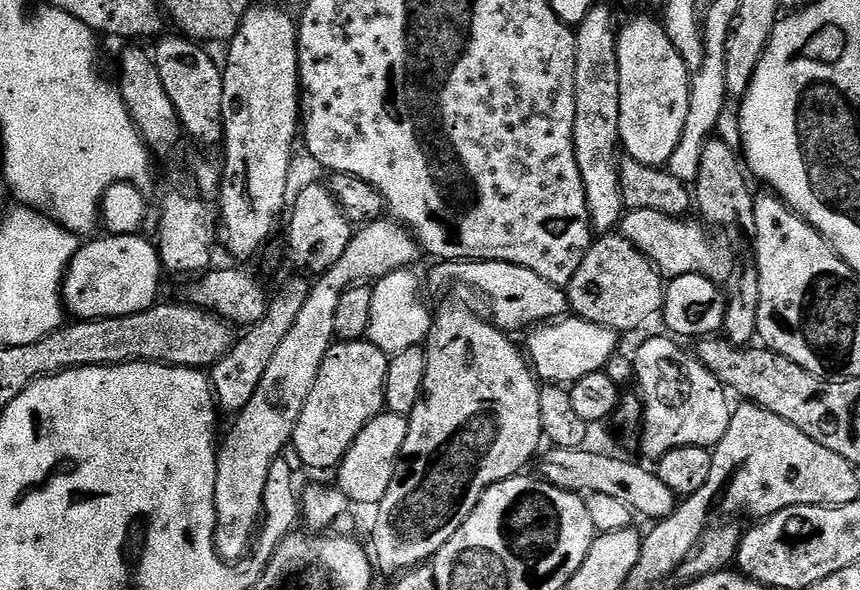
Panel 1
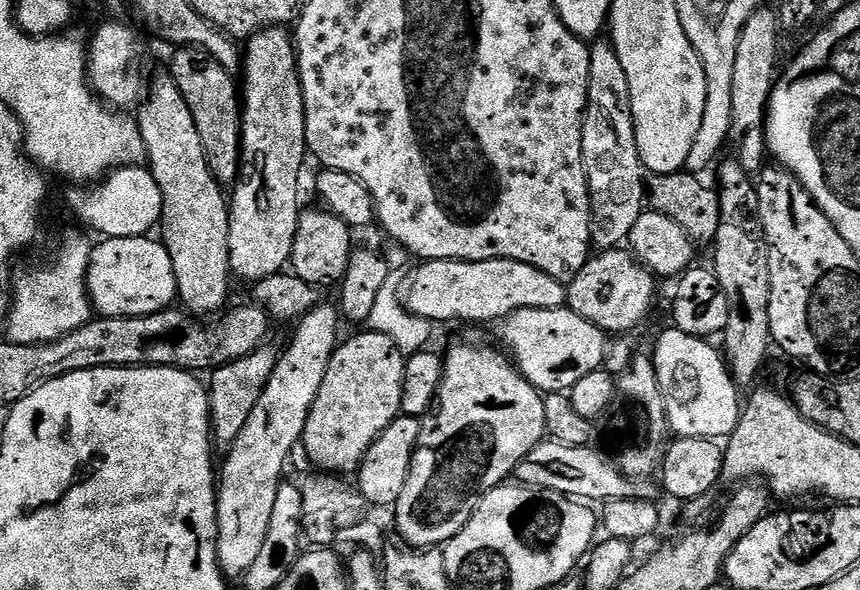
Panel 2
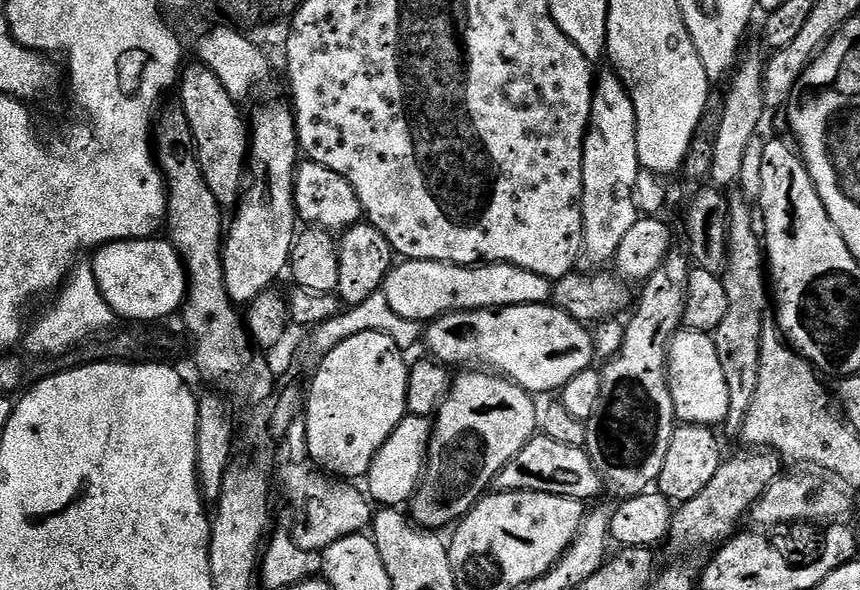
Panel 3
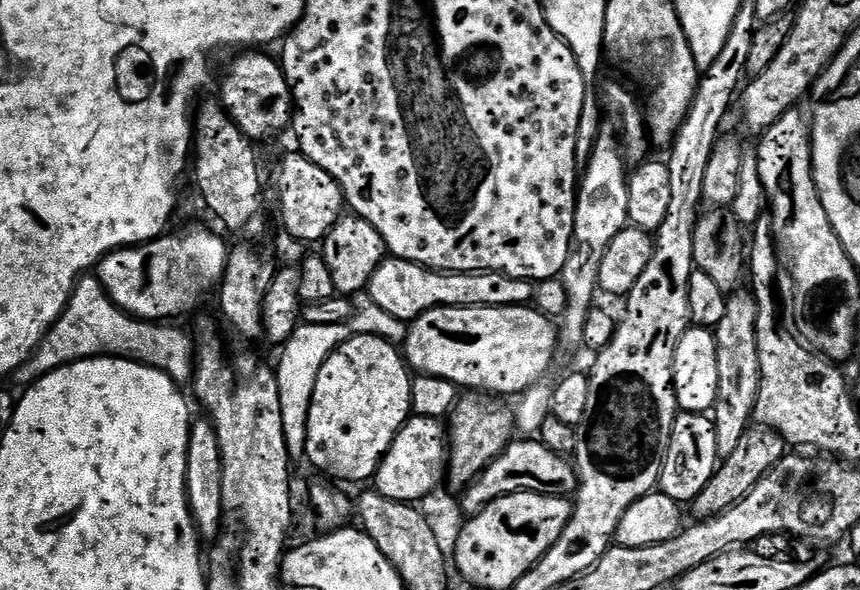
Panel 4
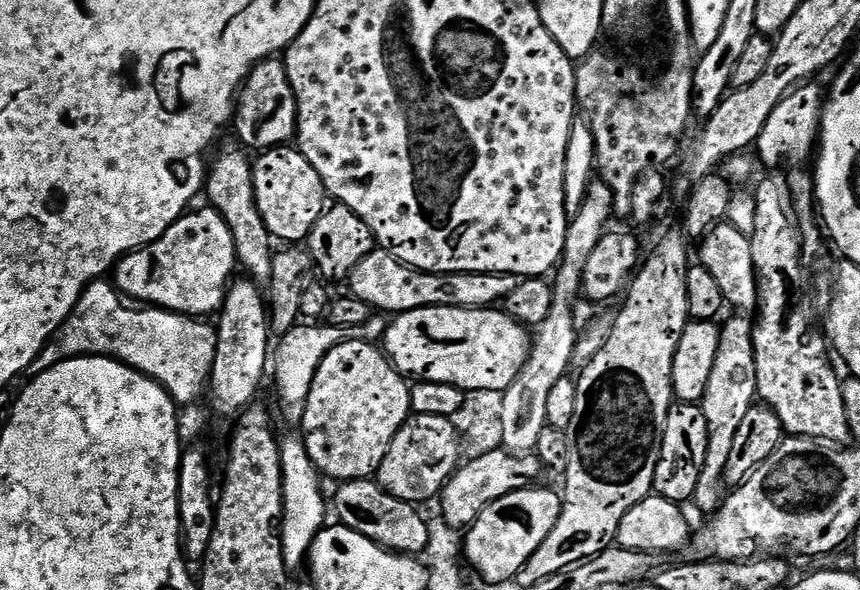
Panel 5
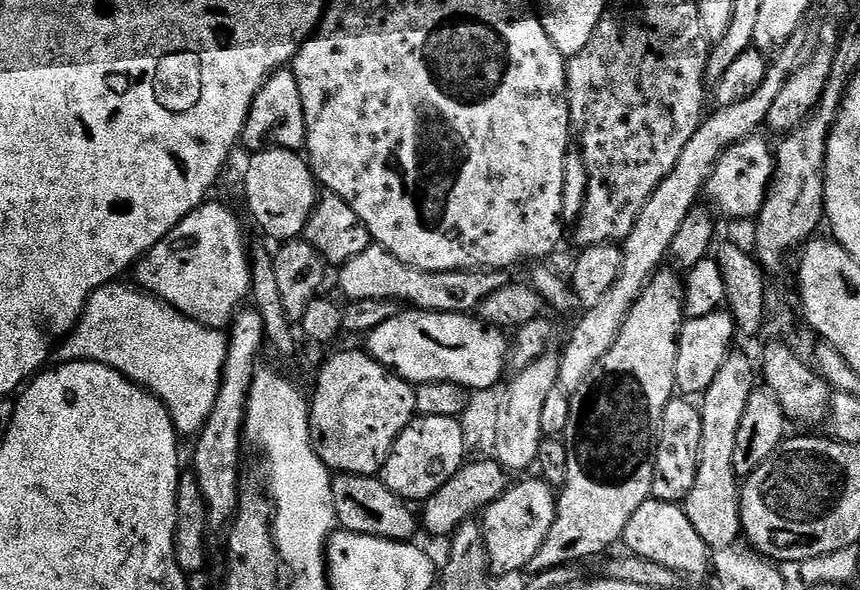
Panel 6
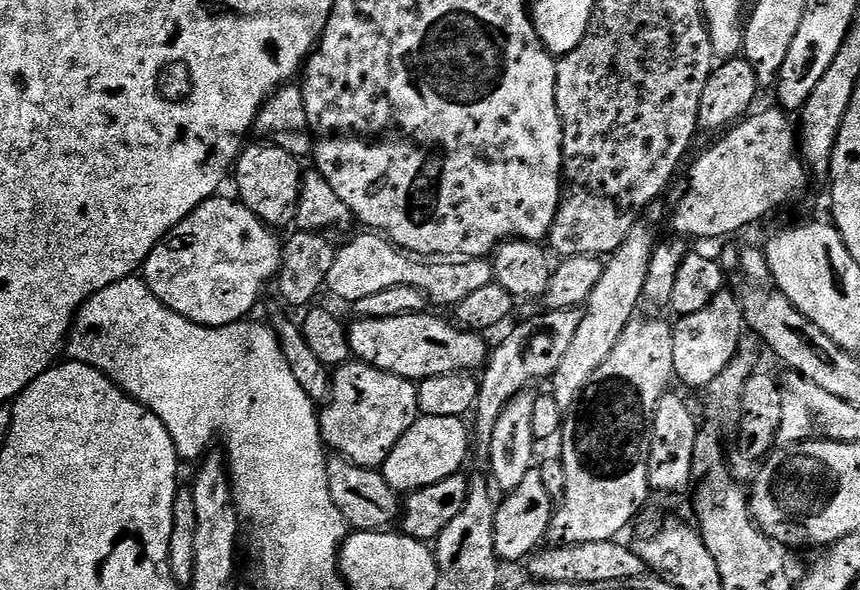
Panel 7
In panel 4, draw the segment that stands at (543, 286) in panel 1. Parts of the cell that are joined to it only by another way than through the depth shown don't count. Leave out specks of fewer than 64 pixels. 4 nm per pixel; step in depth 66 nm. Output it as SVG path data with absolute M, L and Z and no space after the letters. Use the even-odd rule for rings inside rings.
M385 258L374 270L374 278L370 278L366 289L367 299L377 304L386 314L394 314L394 318L405 322L417 320L426 310L435 308L505 308L511 304L527 305L534 296L534 284L531 280L510 278L501 272L435 272L421 264L409 260Z

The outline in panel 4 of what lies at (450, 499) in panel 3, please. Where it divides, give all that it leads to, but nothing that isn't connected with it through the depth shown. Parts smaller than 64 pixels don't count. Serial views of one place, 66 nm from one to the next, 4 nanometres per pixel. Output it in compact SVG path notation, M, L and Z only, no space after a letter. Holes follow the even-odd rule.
M496 398L476 399L480 400L461 399L450 413L452 428L450 424L446 432L450 441L446 484L452 490L463 490L473 484L486 466L490 466L490 462L494 462L494 458L498 458L498 454L502 454L512 443L517 431L515 411L509 405L508 408L504 405L507 403Z

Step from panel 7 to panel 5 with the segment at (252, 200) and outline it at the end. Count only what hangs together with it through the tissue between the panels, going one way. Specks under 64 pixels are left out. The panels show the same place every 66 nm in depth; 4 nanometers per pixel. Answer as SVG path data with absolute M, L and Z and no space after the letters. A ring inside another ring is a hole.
M281 146L261 151L252 165L256 205L266 222L266 230L280 242L307 241L310 230L322 218L326 207L326 191L318 170L306 162L296 146Z

